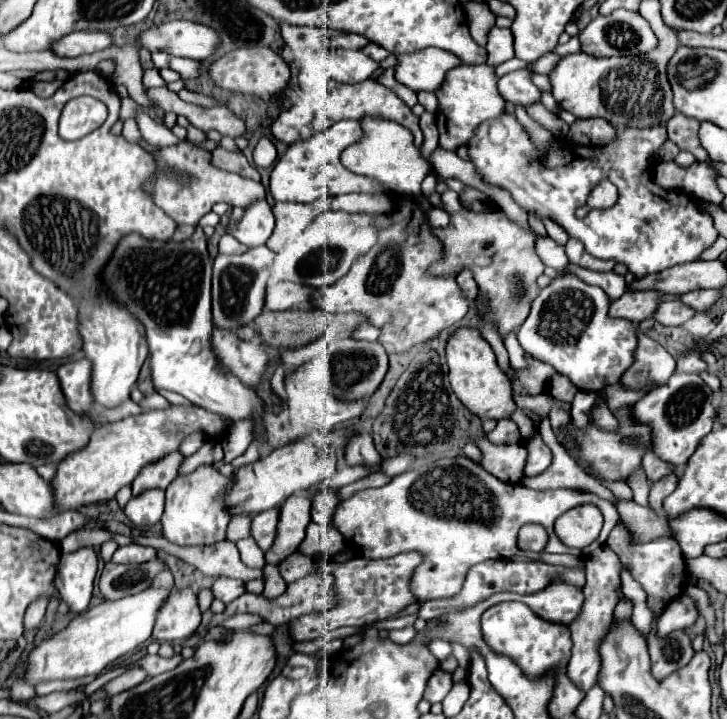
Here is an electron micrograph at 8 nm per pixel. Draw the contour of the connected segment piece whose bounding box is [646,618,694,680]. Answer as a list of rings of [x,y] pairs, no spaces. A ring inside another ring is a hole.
[[[654,618],[651,632],[648,635],[648,652],[652,660],[652,676],[656,680],[664,680],[668,674],[684,668],[690,658],[694,656],[692,642],[684,630],[672,632],[668,636],[657,636],[657,623],[659,618]]]

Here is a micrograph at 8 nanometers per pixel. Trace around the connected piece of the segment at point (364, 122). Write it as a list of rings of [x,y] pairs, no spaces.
[[[364,116],[360,120],[360,128],[364,132],[362,140],[358,144],[352,144],[342,152],[342,164],[360,176],[370,176],[372,180],[378,180],[388,192],[396,192],[402,196],[418,198],[420,184],[424,176],[432,170],[426,158],[420,154],[420,150],[414,146],[412,132],[392,120],[376,118],[376,116]]]

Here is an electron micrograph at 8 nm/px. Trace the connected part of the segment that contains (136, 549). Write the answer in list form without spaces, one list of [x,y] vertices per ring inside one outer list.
[[[130,544],[130,546],[120,546],[114,552],[112,562],[116,562],[116,564],[142,564],[142,562],[152,560],[154,556],[156,556],[156,548]]]

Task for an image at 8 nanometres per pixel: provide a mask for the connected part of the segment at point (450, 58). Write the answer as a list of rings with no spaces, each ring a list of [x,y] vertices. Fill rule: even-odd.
[[[426,48],[414,54],[398,54],[396,78],[414,92],[436,92],[444,84],[446,74],[460,64],[462,62],[458,56],[438,48]]]

